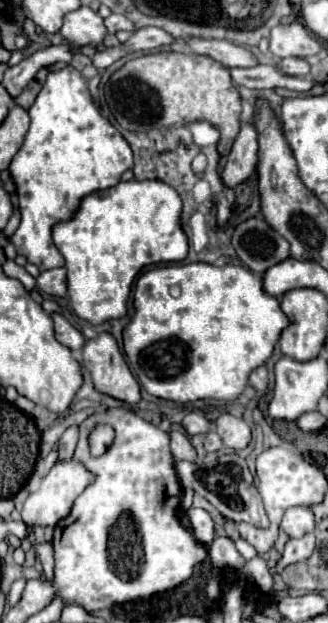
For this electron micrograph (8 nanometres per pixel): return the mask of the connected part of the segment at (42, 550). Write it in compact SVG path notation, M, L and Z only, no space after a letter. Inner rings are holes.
M43 542L43 544L37 544L35 546L37 550L37 556L43 564L43 572L45 572L45 578L53 578L53 546L49 542Z

